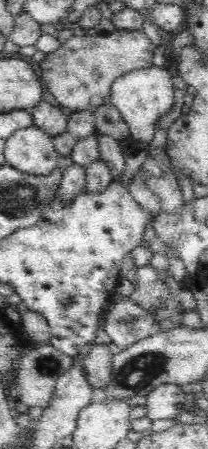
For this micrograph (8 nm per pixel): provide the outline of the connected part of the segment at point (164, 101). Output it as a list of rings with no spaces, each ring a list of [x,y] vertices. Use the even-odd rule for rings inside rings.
[[[150,66],[116,77],[112,82],[111,102],[129,126],[130,138],[136,142],[152,142],[156,122],[174,106],[174,84],[166,67]]]

